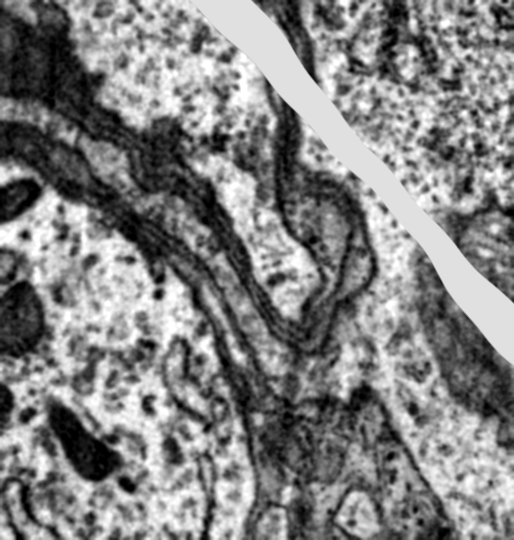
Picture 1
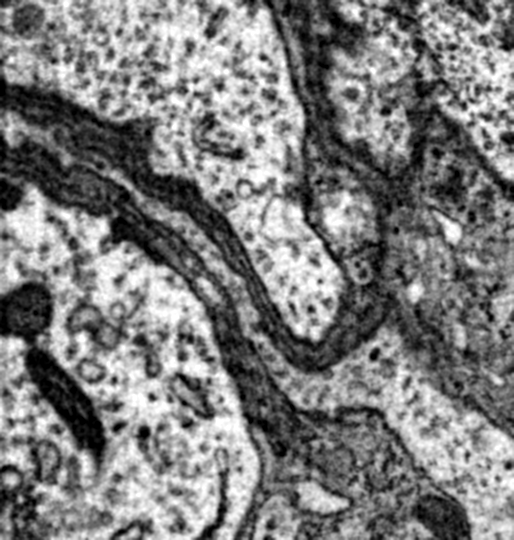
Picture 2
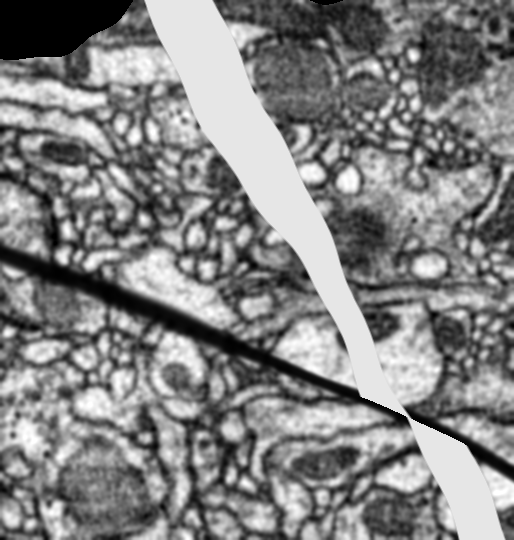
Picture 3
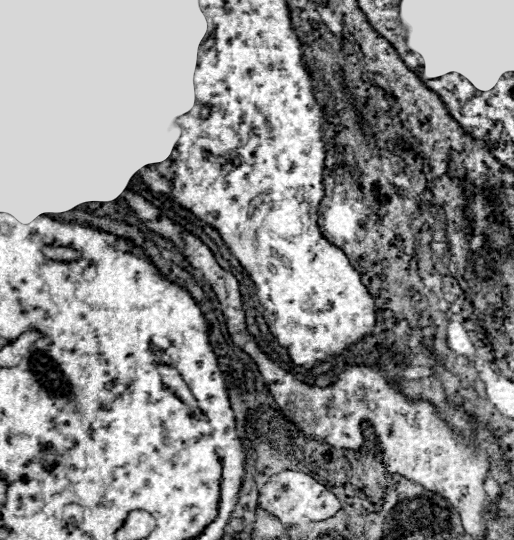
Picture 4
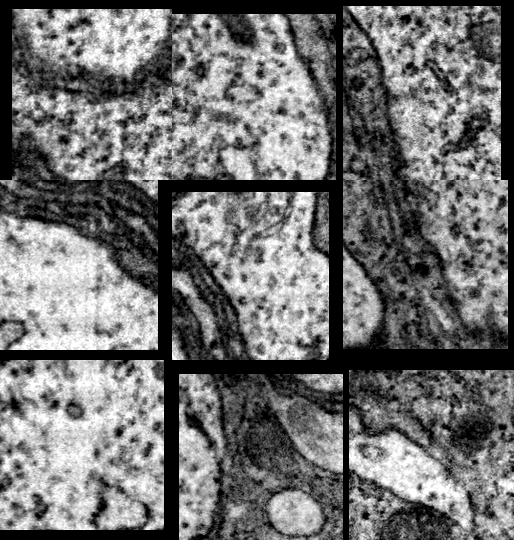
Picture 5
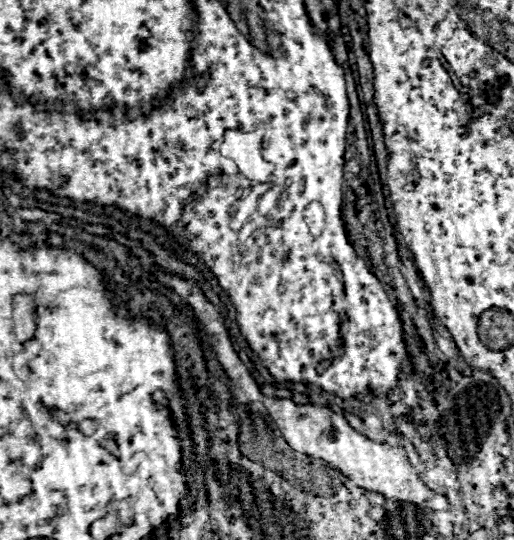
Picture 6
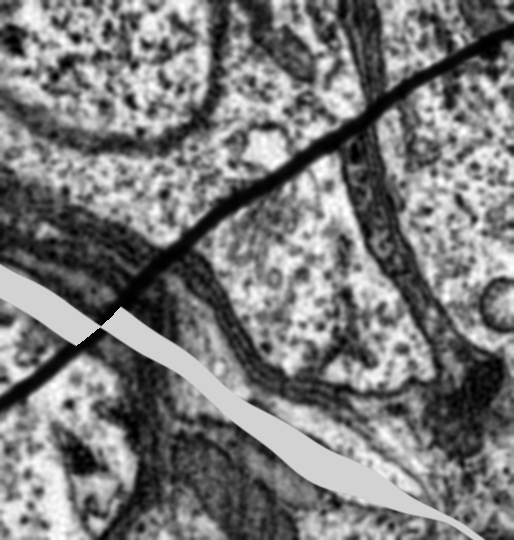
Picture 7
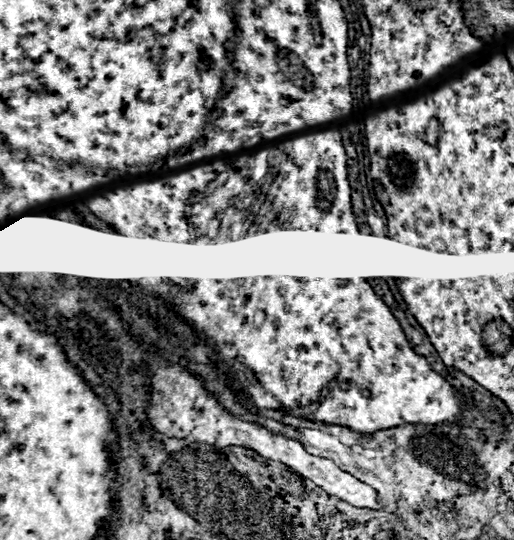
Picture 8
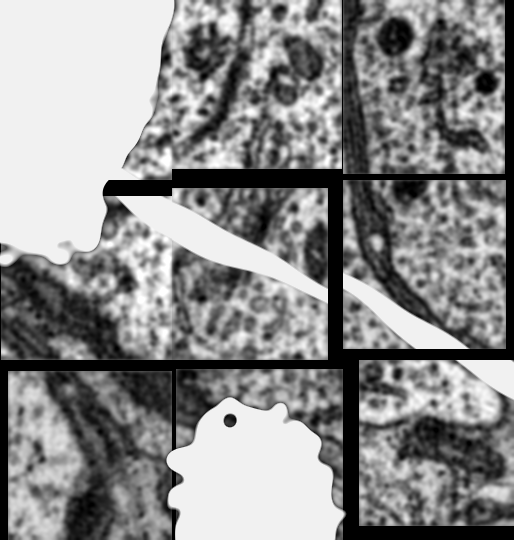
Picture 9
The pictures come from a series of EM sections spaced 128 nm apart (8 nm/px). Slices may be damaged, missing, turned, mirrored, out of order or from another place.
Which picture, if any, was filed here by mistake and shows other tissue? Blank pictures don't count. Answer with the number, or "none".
3

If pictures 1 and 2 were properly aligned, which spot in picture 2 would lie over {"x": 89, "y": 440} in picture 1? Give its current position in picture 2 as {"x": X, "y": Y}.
{"x": 99, "y": 430}

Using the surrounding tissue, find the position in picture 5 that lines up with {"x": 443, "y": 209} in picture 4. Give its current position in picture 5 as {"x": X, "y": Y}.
{"x": 436, "y": 198}

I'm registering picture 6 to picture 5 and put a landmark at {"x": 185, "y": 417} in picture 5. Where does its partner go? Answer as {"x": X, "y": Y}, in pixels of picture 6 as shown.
{"x": 178, "y": 403}

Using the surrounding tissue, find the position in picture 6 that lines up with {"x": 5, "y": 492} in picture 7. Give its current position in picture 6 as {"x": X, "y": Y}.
{"x": 16, "y": 496}

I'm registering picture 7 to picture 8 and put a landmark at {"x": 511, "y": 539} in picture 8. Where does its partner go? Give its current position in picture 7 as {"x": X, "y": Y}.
{"x": 508, "y": 519}

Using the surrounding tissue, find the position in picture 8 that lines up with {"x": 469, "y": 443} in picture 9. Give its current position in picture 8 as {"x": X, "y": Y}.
{"x": 459, "y": 455}

